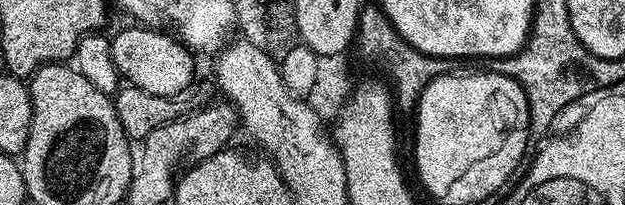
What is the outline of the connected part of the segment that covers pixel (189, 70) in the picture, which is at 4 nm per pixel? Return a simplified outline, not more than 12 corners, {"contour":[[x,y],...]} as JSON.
{"contour":[[145,25],[110,39],[129,86],[178,97],[195,82],[181,39]]}

